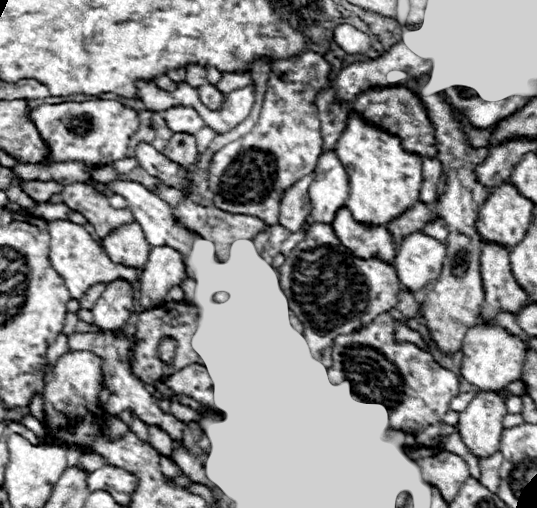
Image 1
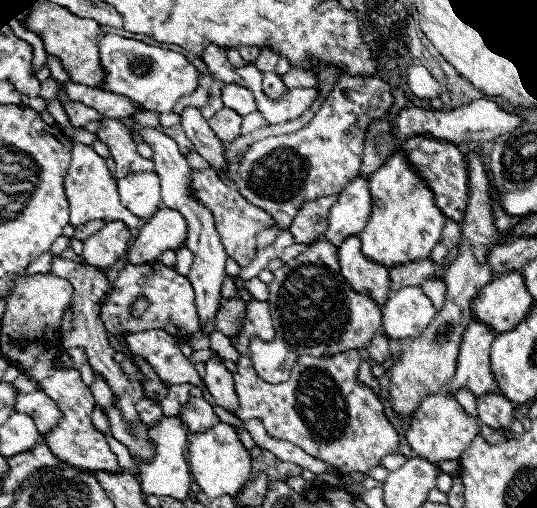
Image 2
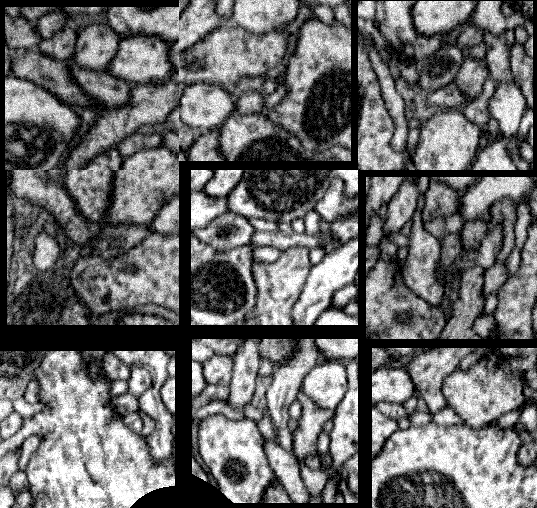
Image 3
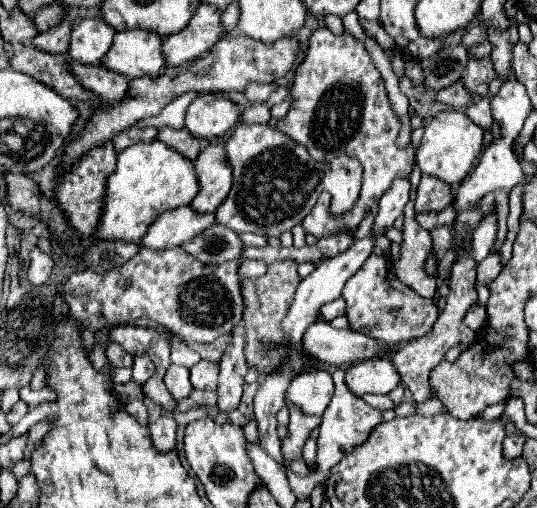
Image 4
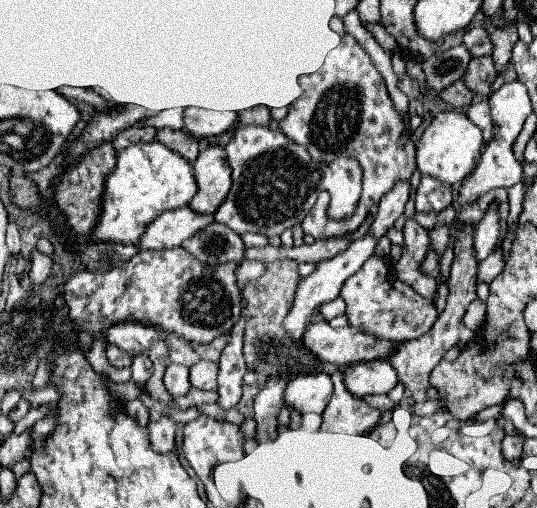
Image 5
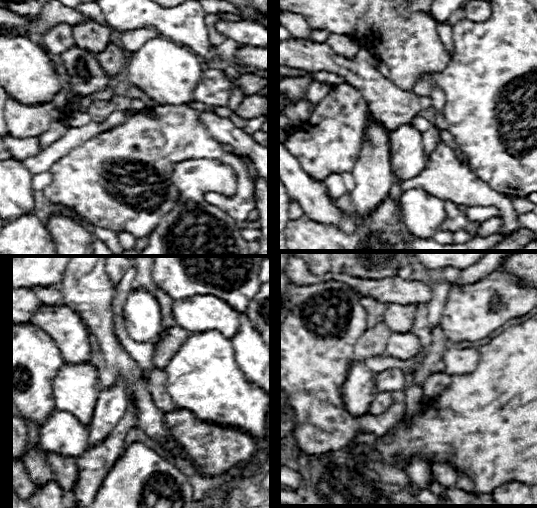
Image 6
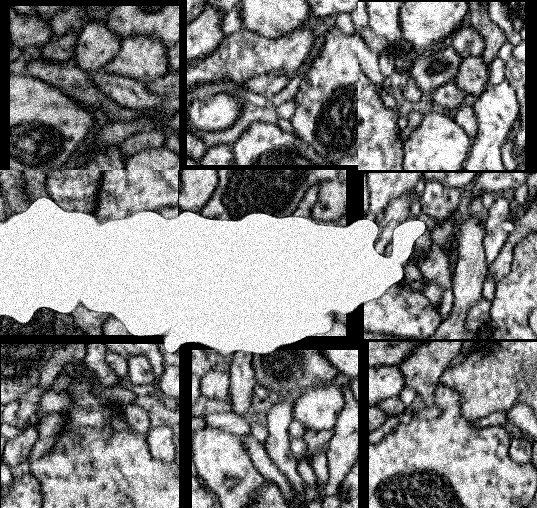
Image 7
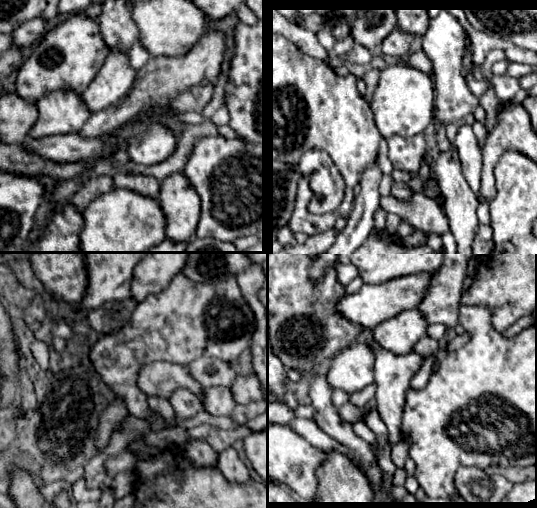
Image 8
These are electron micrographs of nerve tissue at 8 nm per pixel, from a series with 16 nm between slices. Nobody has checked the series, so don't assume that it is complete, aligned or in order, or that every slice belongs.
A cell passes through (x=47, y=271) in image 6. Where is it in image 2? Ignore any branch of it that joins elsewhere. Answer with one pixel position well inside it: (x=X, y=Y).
(x=441, y=428)

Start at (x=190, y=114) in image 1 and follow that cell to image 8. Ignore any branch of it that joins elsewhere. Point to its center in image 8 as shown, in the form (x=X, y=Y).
(x=219, y=399)

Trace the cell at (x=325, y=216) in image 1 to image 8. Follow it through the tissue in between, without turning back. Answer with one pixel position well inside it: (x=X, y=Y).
(x=153, y=275)

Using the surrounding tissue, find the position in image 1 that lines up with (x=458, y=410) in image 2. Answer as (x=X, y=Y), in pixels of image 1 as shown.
(x=501, y=331)

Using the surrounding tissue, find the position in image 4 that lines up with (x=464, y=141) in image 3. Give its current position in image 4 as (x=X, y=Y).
(x=468, y=141)

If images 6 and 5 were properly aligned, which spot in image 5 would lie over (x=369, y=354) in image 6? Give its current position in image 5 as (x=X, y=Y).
(x=166, y=345)

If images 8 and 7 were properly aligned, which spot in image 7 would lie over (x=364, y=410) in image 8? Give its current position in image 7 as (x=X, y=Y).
(x=314, y=451)

